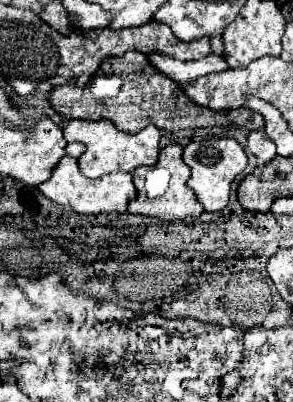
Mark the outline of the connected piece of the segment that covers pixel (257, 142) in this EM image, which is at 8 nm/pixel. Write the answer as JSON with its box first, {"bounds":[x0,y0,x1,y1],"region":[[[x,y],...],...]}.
{"bounds":[248,132,276,162],"region":[[[250,132],[248,134],[248,148],[254,156],[262,158],[264,162],[268,162],[276,156],[276,146],[264,132]]]}

